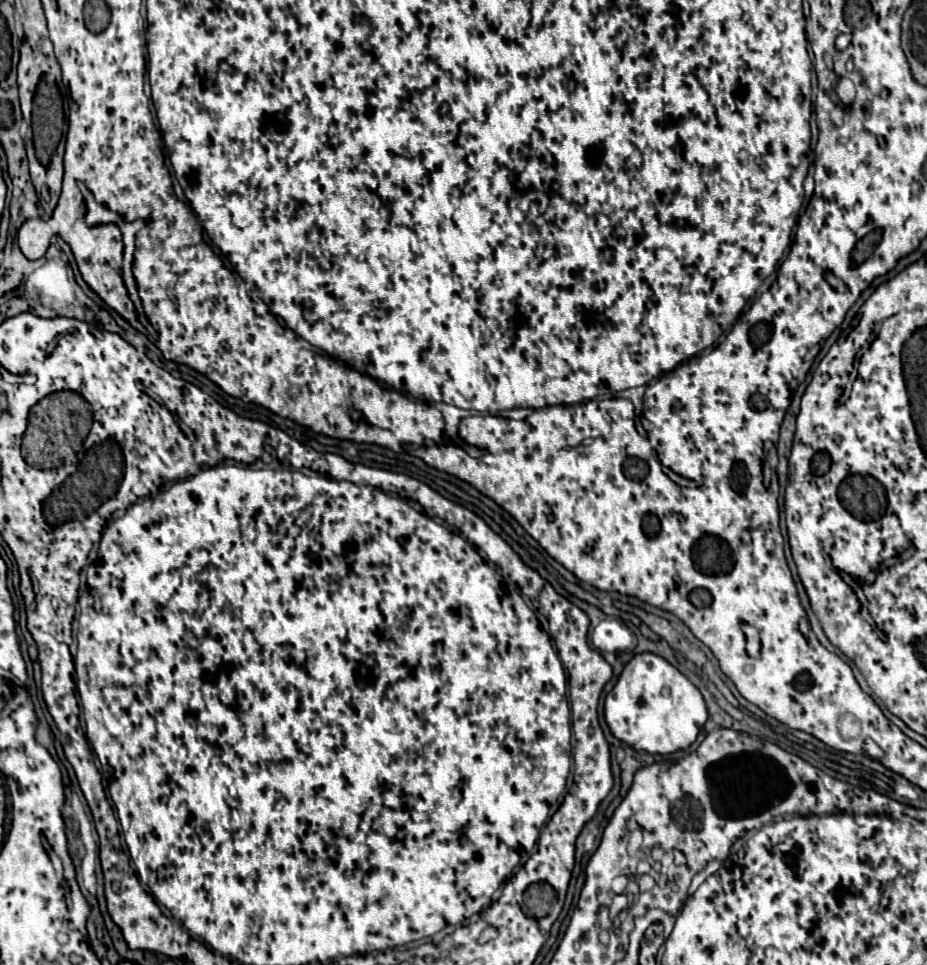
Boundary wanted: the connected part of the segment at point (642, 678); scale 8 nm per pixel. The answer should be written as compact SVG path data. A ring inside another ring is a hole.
M655 653L635 655L605 699L605 721L611 733L633 749L647 753L675 753L687 749L707 721L707 707L699 689Z

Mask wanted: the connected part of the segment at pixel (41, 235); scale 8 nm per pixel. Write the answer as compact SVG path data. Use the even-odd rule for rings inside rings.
M27 219L19 233L19 247L27 259L39 259L45 255L49 243L51 243L53 231L45 219Z

